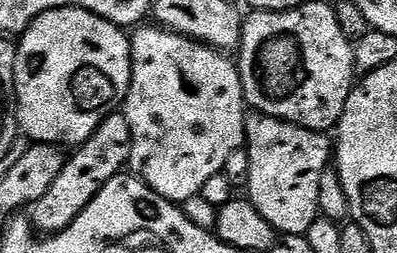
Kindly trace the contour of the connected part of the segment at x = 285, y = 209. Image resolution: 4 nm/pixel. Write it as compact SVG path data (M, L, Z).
M249 112L244 119L244 145L250 155L250 175L246 186L247 200L270 223L276 228L277 234L289 233L298 235L307 234L310 223L321 216L320 204L318 203L318 187L322 184L322 171L330 167L334 157L334 145L328 141L323 132L315 129L304 129L289 121L283 121L277 117L271 117L265 113Z

